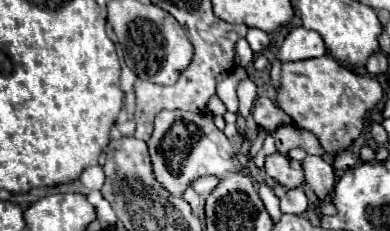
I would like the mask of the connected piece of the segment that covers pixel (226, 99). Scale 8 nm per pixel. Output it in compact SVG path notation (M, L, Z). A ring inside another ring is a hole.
M236 67L236 71L232 75L228 75L224 81L218 83L216 87L216 95L222 99L222 103L226 105L226 109L230 113L238 113L238 97L236 97L236 83L240 79L246 77L244 67Z

